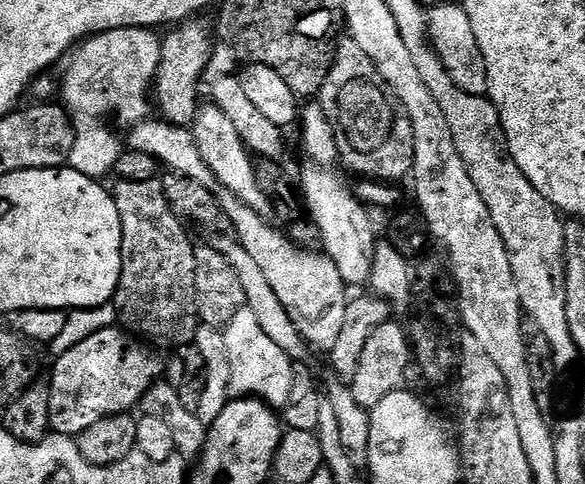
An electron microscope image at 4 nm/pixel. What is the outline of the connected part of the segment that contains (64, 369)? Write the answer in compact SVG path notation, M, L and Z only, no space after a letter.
M122 328L102 330L77 344L77 348L69 348L69 352L58 355L54 359L55 367L49 377L49 420L51 430L57 434L77 436L85 432L85 428L95 424L107 415L125 414L134 411L139 401L145 396L148 387L162 374L163 366L159 363L160 355L150 345L144 344L138 337L132 336Z

